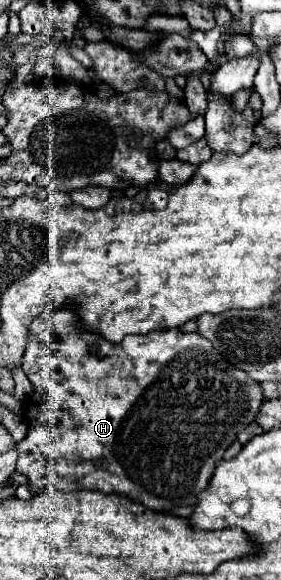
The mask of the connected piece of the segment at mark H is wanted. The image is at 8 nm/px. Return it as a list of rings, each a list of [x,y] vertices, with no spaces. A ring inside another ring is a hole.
[[[71,309],[63,311],[51,311],[43,313],[31,324],[31,337],[23,355],[23,371],[29,377],[29,381],[35,387],[35,395],[31,397],[31,411],[36,414],[25,414],[29,431],[23,441],[17,443],[19,461],[17,461],[17,473],[25,473],[29,477],[31,493],[37,495],[45,489],[61,489],[61,491],[101,491],[105,495],[117,493],[125,495],[137,503],[143,503],[145,507],[153,511],[167,511],[175,505],[195,505],[197,493],[201,493],[213,471],[215,463],[223,457],[227,445],[237,439],[237,433],[243,431],[249,423],[253,423],[261,403],[263,393],[261,385],[253,381],[245,371],[235,369],[235,365],[227,363],[199,333],[181,333],[179,329],[165,329],[165,331],[151,331],[147,335],[127,335],[121,343],[109,343],[99,335],[91,333],[77,333],[75,329],[75,313]]]

